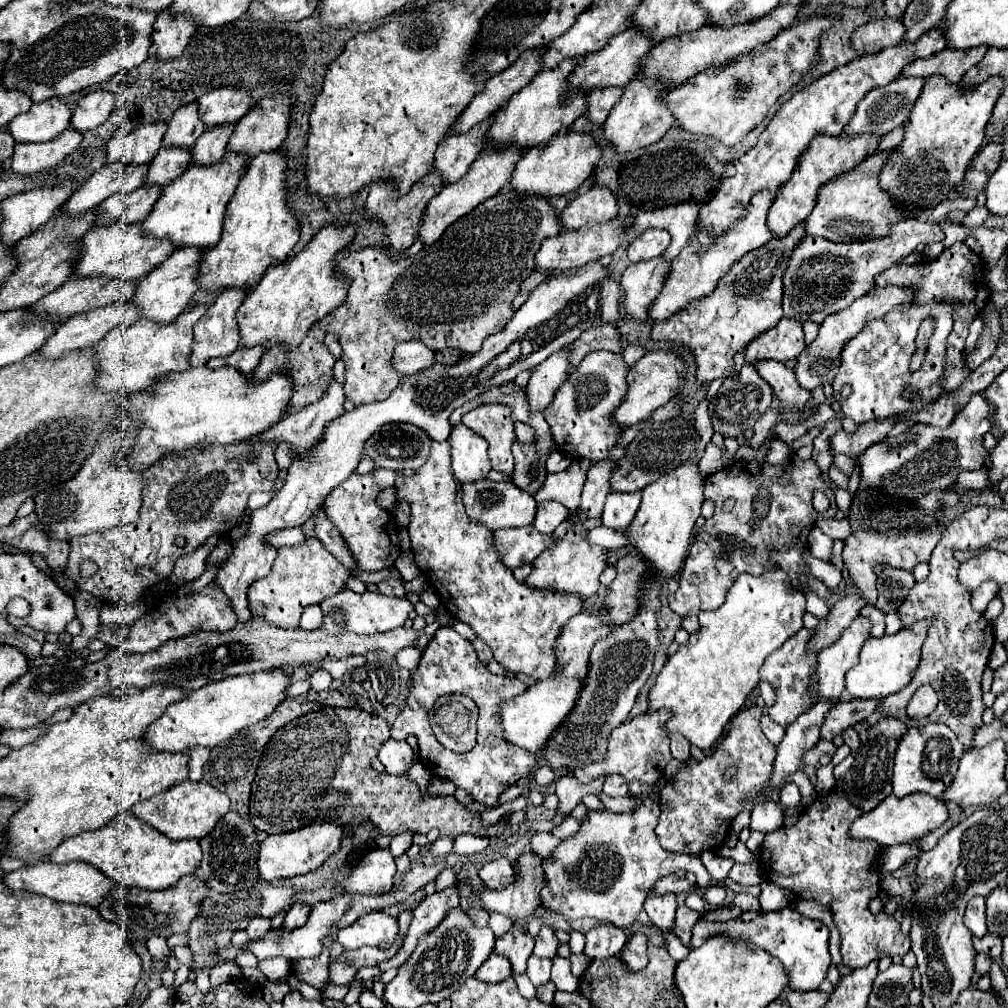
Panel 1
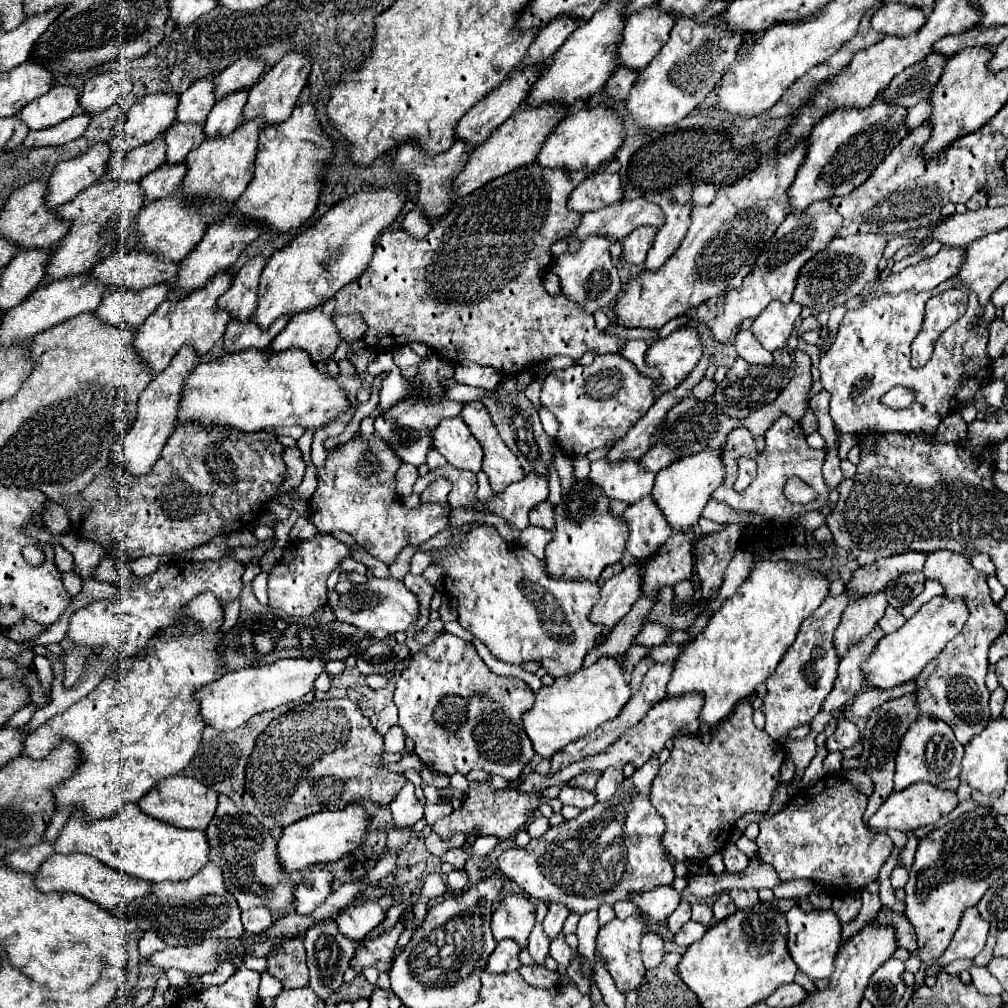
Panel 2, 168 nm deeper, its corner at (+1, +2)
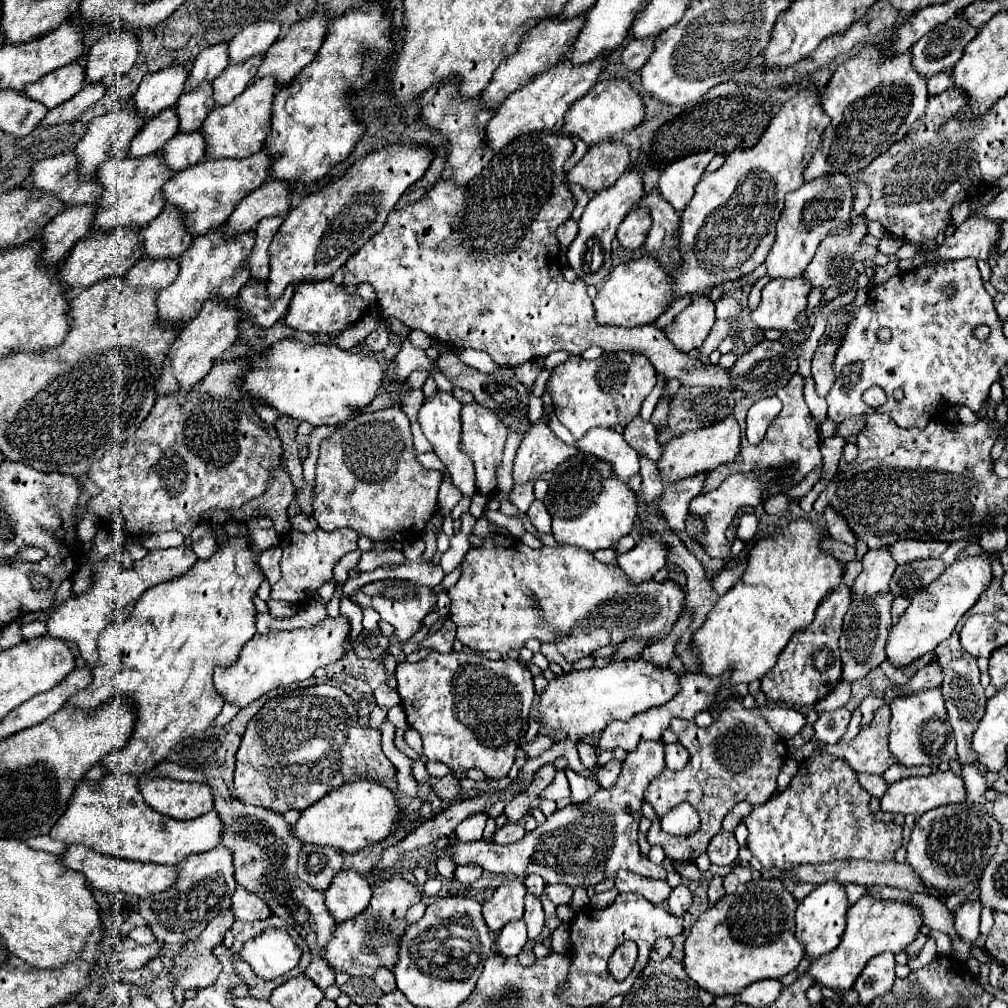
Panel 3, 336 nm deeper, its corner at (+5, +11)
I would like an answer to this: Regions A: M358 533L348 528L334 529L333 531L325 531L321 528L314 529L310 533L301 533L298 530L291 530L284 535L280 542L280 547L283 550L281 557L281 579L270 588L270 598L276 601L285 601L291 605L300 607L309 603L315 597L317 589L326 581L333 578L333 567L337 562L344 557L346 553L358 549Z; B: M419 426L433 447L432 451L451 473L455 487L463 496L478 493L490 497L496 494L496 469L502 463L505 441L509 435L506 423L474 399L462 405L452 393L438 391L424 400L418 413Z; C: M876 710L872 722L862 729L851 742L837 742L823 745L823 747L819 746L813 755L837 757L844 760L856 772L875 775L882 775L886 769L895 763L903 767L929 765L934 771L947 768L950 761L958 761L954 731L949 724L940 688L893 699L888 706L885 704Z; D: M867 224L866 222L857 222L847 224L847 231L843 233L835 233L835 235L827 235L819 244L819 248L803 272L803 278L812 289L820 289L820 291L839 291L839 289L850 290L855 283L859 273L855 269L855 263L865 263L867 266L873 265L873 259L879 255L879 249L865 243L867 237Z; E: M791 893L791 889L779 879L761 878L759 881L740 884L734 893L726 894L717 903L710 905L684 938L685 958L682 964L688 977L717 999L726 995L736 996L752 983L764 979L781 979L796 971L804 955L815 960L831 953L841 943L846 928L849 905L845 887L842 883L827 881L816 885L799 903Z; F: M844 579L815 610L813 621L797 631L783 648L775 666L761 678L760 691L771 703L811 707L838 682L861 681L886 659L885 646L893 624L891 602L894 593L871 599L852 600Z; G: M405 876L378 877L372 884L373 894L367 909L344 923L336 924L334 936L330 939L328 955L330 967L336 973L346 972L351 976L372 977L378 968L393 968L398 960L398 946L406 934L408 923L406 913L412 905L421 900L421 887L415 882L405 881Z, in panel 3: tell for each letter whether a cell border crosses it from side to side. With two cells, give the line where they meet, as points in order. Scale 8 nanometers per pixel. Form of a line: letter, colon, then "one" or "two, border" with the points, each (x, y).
A: one
B: two, border (463, 405), (460, 411), (461, 432), (459, 445), (470, 457), (477, 492)
C: two, border (888, 705), (890, 719), (888, 722), (887, 746), (896, 762)
D: one
E: two, border (798, 903), (793, 914), (795, 923), (794, 936), (802, 944), (805, 954)
F: two, border (852, 600), (844, 613), (840, 635), (837, 639), (841, 663), (840, 681)
G: one

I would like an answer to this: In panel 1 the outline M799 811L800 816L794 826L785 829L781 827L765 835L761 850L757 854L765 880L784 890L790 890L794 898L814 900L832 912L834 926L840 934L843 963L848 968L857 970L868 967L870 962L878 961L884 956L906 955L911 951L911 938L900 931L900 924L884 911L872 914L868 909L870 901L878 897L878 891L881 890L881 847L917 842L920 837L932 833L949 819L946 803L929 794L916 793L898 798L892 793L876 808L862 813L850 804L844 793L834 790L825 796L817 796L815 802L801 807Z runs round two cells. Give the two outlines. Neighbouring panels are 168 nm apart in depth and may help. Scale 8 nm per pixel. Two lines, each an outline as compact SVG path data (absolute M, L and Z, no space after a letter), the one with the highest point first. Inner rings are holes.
M834 790L825 796L817 796L815 802L810 806L801 807L799 811L800 816L794 826L785 829L781 827L765 835L761 850L757 854L765 880L784 890L790 890L794 898L814 900L832 912L834 926L840 934L843 963L848 968L857 970L868 967L870 962L878 961L884 956L906 955L911 951L911 938L900 931L900 924L884 911L872 914L868 909L870 901L878 897L878 891L881 890L882 852L881 846L874 841L856 841L855 838L850 837L850 825L863 814L861 810L852 806L844 793Z
M894 793L885 798L876 808L861 814L850 825L850 837L856 841L874 841L881 847L896 846L896 844L909 844L917 842L920 837L939 828L949 818L945 802L929 794L911 794L898 798Z

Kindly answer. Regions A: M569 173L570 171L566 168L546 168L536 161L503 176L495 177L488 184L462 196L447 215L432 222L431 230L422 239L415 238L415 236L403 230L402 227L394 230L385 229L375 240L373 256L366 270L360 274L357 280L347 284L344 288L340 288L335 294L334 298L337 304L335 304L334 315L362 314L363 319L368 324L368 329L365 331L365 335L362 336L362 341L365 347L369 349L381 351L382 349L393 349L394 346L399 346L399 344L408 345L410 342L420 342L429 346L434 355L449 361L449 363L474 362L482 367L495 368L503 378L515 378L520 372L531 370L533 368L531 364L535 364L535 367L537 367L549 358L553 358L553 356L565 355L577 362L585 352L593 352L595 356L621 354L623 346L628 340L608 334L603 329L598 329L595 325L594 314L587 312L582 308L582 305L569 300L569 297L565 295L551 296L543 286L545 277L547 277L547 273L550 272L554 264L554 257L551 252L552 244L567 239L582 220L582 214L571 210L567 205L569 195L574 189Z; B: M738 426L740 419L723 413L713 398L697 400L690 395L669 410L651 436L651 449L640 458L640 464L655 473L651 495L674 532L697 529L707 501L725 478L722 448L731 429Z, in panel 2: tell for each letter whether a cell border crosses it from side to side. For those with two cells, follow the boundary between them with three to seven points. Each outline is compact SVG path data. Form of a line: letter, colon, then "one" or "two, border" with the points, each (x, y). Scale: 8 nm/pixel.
A: one
B: two, border (721, 451), (703, 449), (694, 453), (688, 453), (668, 463), (655, 474)

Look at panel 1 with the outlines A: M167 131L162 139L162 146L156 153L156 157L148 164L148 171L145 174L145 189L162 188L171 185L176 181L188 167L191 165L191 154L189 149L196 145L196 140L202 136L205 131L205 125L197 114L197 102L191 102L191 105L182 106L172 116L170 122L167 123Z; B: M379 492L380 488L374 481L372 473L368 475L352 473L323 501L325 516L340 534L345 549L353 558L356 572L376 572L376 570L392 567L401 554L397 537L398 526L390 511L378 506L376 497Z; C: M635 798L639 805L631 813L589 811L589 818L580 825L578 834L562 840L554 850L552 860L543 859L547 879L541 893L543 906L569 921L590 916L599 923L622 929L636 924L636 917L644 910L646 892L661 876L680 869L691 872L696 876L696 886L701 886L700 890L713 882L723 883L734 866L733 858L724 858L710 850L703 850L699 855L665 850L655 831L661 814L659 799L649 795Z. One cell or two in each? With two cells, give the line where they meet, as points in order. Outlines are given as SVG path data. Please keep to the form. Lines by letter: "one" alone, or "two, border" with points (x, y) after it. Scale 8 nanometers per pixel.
A: two, border (162, 146), (175, 148), (188, 149)
B: one
C: two, border (699, 855), (700, 861), (714, 881)

